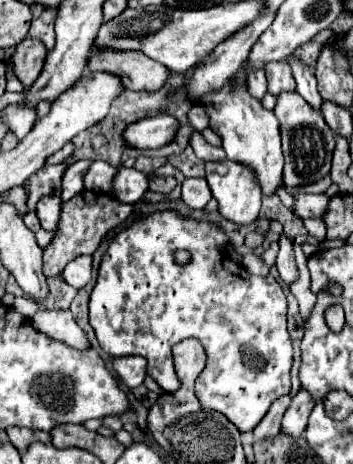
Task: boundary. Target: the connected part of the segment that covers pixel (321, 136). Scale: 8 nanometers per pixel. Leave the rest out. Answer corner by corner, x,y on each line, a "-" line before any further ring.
281,92
277,96
275,104
275,116
281,124
281,140
283,140
283,156
285,156
285,170
283,170
283,180
285,184
291,186
301,186
315,182
323,176
329,174
331,168
331,156
335,148
335,138
331,128
325,124
323,116
319,112
313,112
297,92

